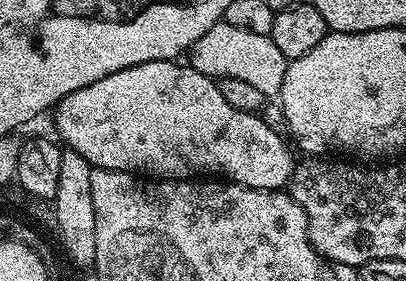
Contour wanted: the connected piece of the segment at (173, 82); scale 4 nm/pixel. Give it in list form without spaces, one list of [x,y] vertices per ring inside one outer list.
[[[155,60],[106,74],[106,78],[98,78],[98,82],[82,86],[82,90],[74,90],[74,94],[66,94],[66,98],[56,105],[54,115],[55,135],[71,151],[82,154],[93,168],[139,173],[145,178],[166,180],[207,174],[247,188],[273,190],[283,189],[292,178],[293,149],[287,148],[286,140],[274,134],[257,113],[234,110],[234,106],[222,98],[220,85],[213,77],[198,74],[198,70],[184,62]]]

